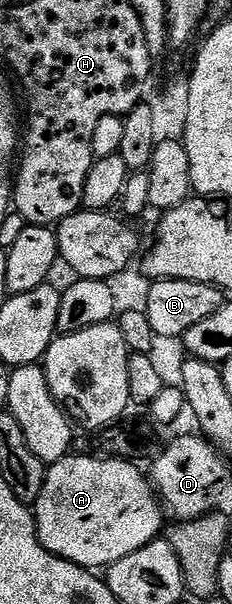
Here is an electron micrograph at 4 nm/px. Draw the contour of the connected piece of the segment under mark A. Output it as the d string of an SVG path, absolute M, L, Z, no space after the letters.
M70 455L54 465L48 466L43 491L39 491L39 499L35 506L37 519L37 538L49 553L70 561L90 571L105 571L109 566L119 563L119 559L127 559L135 551L147 547L158 540L166 528L166 514L151 484L129 459L112 455L105 457L76 457Z

